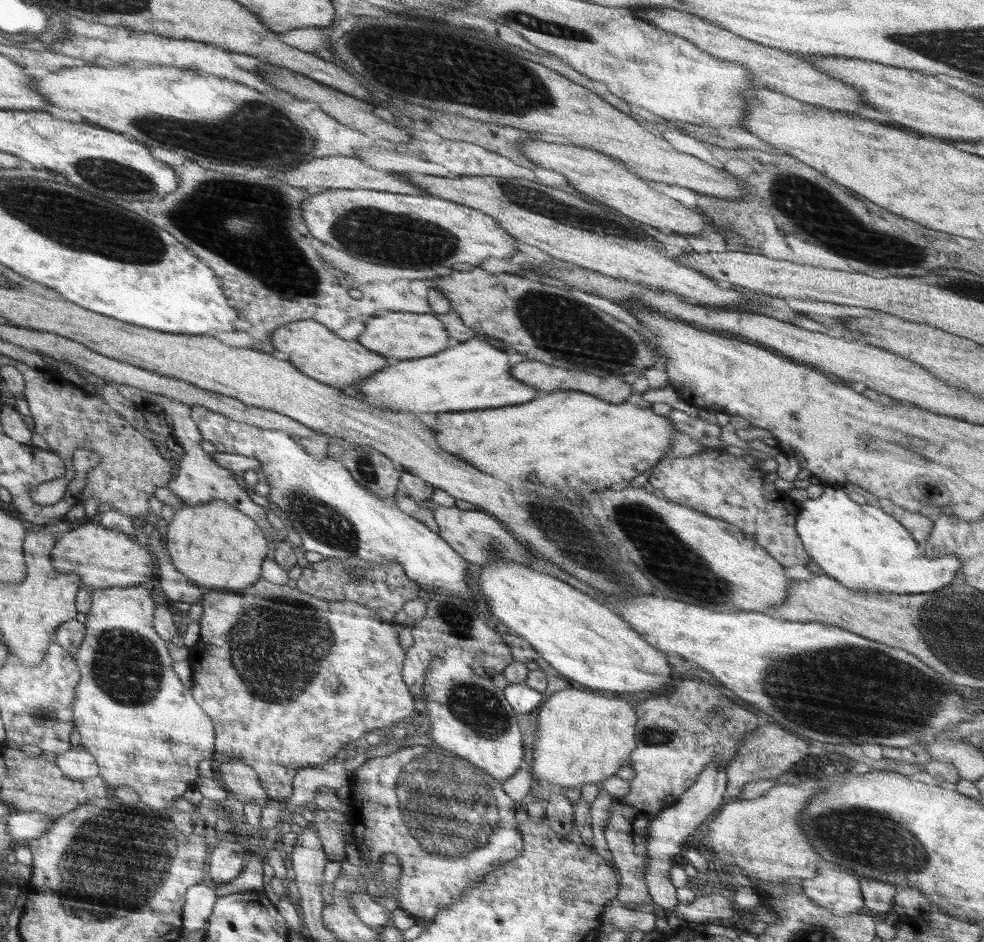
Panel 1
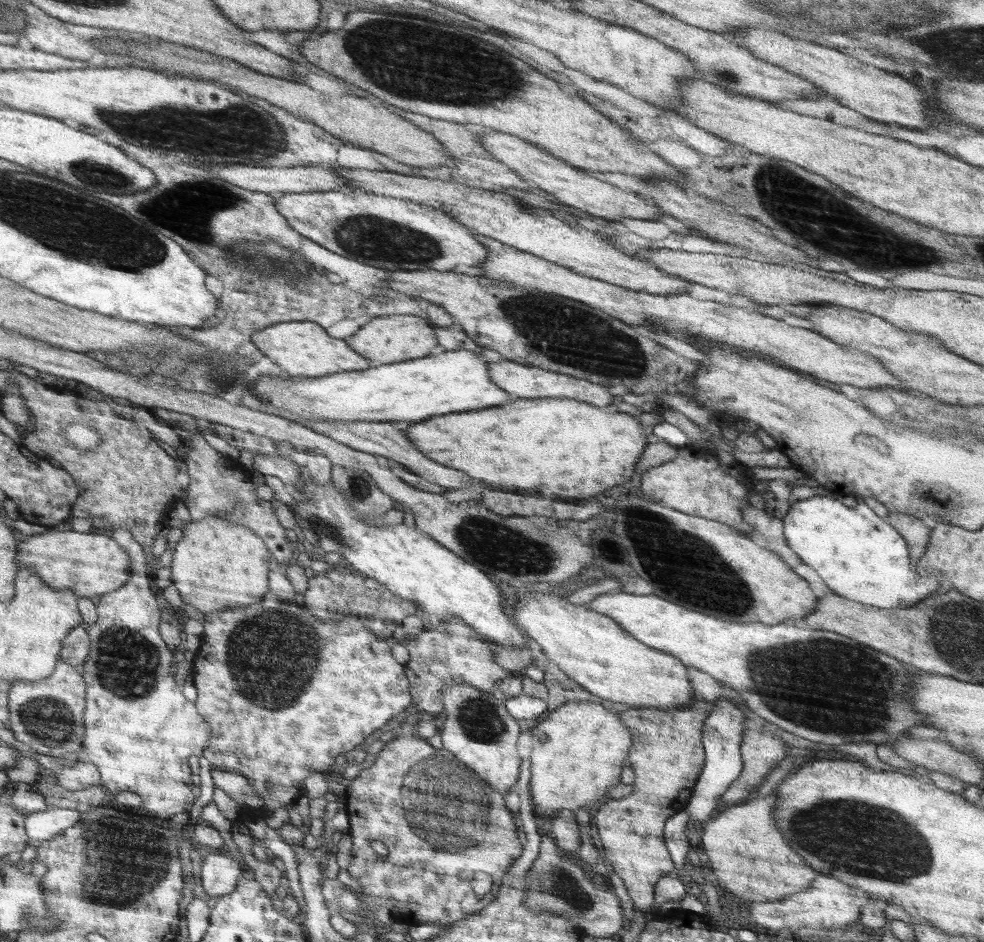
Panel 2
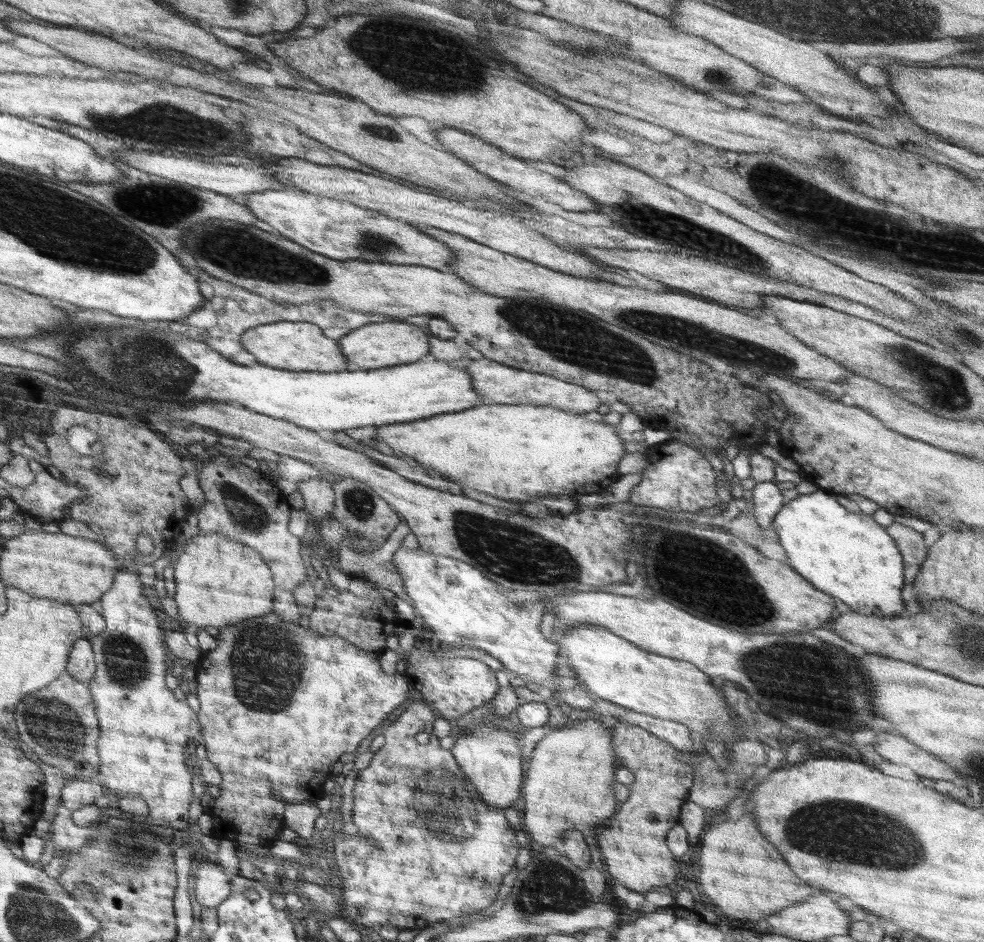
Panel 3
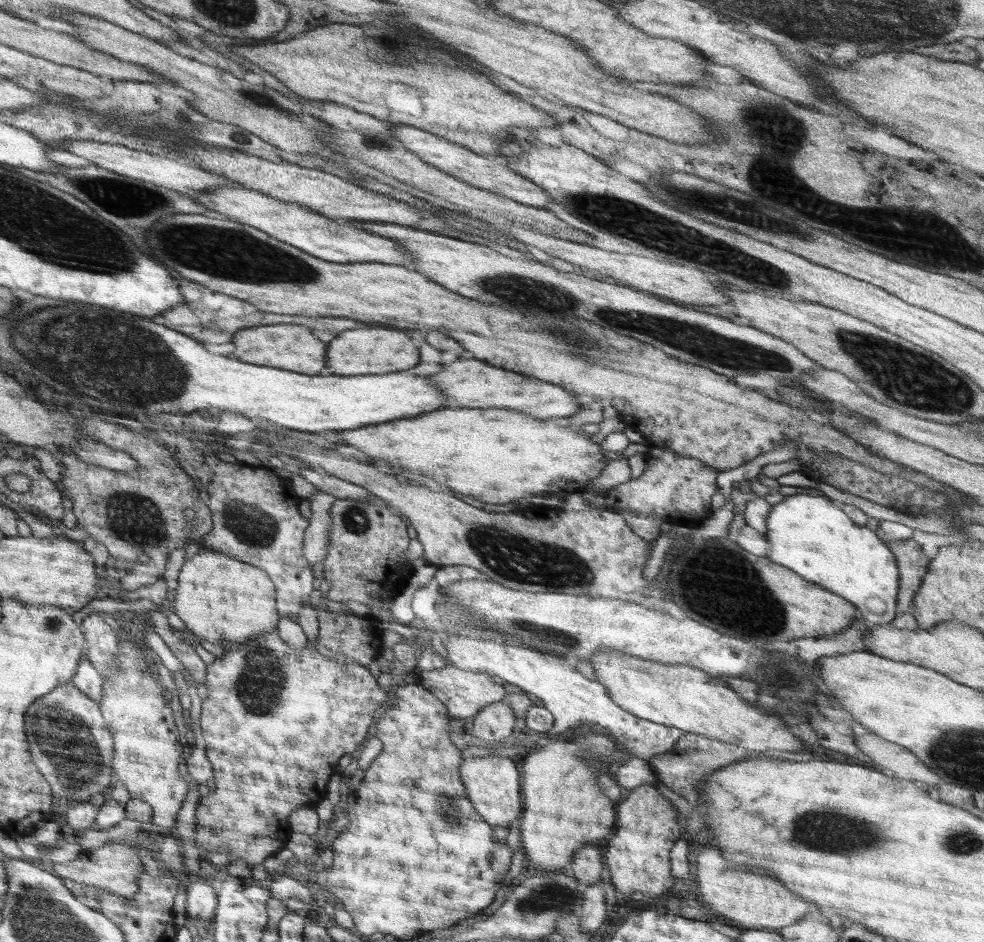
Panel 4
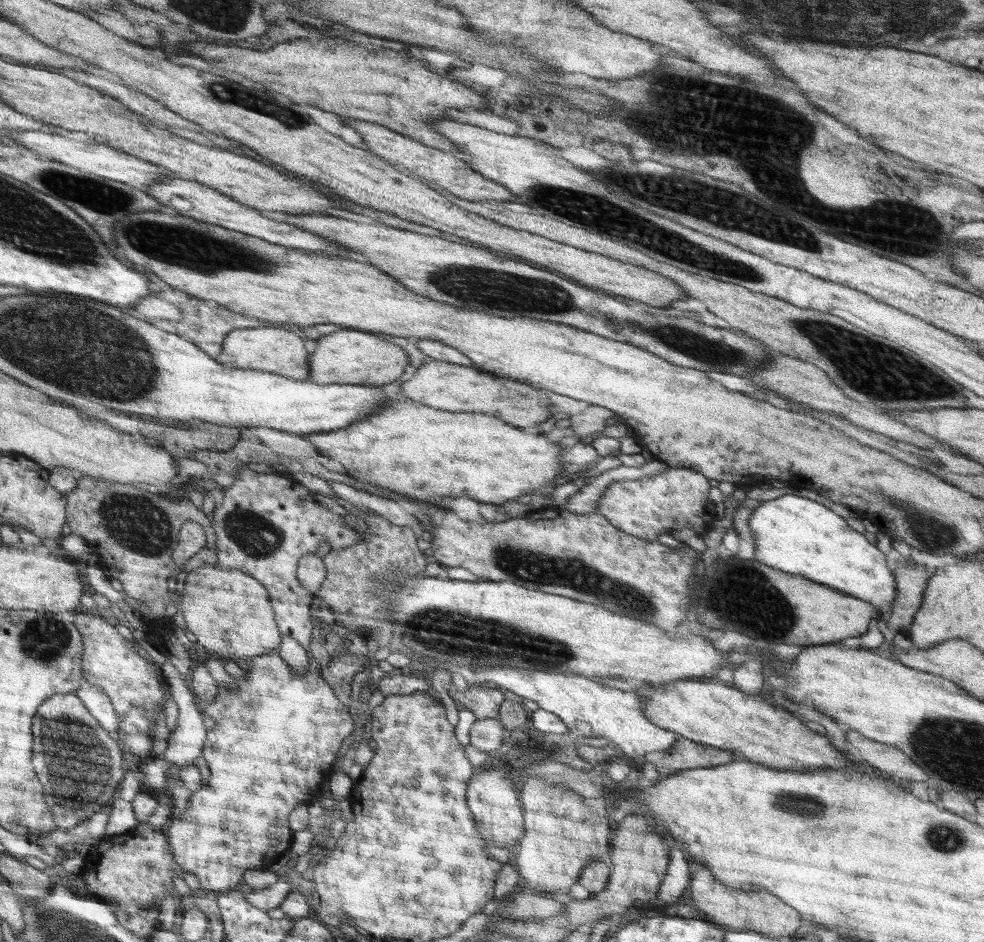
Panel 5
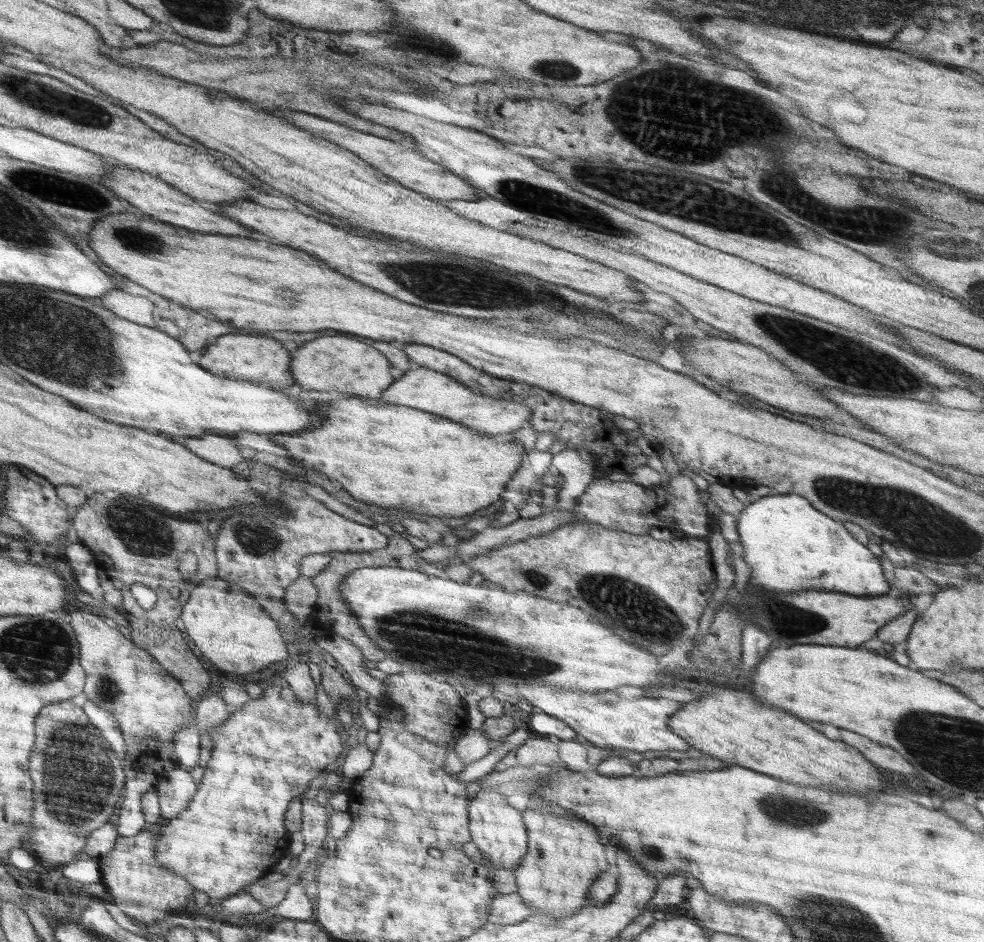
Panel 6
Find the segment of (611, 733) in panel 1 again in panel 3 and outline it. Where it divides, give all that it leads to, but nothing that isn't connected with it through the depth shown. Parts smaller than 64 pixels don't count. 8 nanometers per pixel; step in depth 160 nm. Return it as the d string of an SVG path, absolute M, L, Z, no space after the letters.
M598 716L551 730L533 749L523 787L524 812L528 820L524 820L522 827L528 832L526 836L534 849L538 849L536 844L540 844L540 848L560 847L572 829L586 836L596 834L602 822L616 810L615 790L612 789L615 752L612 752L612 740L602 726L602 718L600 724L594 719Z

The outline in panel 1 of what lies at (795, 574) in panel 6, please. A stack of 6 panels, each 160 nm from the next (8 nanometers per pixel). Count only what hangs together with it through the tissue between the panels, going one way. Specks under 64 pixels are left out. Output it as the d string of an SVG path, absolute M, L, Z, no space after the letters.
M842 486L826 488L820 497L804 501L796 518L796 535L823 573L850 590L896 594L935 592L948 585L963 563L955 554L940 558L924 556L916 540L899 521L880 507L854 502L842 491Z

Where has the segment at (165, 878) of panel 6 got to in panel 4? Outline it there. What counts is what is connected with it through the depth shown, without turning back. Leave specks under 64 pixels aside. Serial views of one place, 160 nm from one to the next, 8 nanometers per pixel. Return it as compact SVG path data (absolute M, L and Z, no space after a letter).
M140 833L140 837L128 844L106 843L94 850L87 849L72 862L56 862L56 865L54 863L54 874L63 880L68 878L80 884L102 888L116 896L135 898L135 894L139 892L139 876L145 872L136 847L147 848L151 844L150 836L147 833Z

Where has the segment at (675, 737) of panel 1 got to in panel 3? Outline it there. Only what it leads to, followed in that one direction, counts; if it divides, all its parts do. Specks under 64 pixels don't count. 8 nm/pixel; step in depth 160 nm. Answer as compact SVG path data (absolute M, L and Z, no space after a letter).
M615 722L615 753L620 764L627 766L635 781L629 785L629 796L609 823L598 829L602 856L608 872L616 882L630 890L646 894L653 889L671 886L681 876L683 866L674 860L666 839L669 830L680 820L682 805L689 798L694 782L694 771L680 754L665 740L639 726Z

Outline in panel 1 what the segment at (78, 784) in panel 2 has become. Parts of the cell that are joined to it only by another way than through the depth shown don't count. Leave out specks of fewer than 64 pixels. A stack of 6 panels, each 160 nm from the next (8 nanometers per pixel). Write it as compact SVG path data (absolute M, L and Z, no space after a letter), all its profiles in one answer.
M82 746L72 747L72 750L59 754L55 763L62 769L64 776L72 780L84 780L99 775L94 756L90 756Z

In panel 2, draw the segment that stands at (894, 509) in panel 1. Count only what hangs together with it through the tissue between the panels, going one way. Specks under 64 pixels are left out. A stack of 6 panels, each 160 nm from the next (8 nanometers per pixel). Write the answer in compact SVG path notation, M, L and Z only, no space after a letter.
M893 510L884 520L904 538L904 541L908 544L911 562L915 565L928 548L931 529L924 526L921 518L896 513Z

